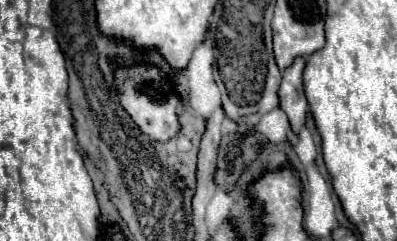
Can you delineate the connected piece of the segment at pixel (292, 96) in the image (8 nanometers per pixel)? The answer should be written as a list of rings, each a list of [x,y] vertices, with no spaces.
[[[296,58],[292,66],[288,66],[282,72],[282,82],[280,82],[280,108],[288,114],[292,130],[298,134],[298,130],[304,126],[306,112],[308,112],[308,102],[304,96],[304,86],[302,86],[302,68],[304,68],[304,58]]]

